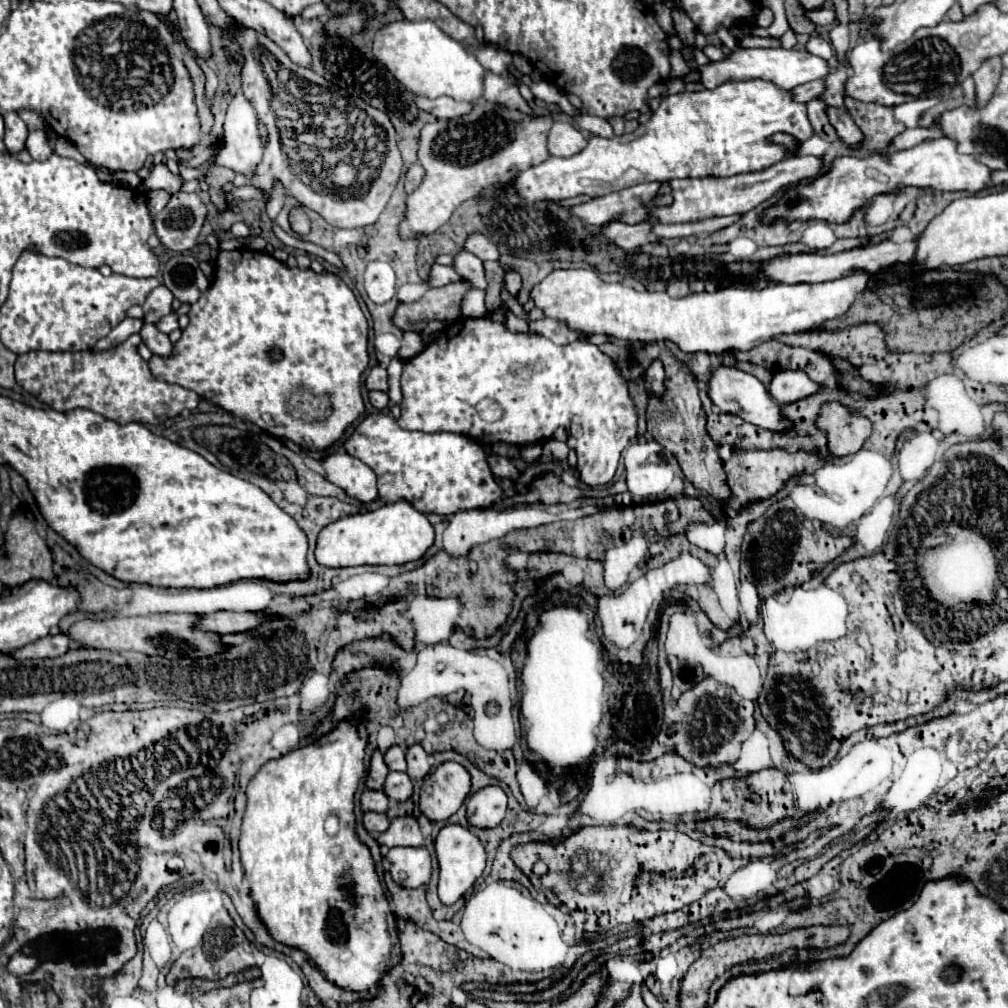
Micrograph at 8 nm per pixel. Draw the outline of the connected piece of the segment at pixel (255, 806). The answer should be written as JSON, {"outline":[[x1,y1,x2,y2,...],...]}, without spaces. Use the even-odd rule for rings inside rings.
{"outline":[[364,710,342,720,314,744,268,760,246,788,248,804,240,836,240,854,250,882,250,896,270,936,282,944,304,950,330,982,356,992,378,986,380,976,396,962,392,954,394,940,386,924,390,906,380,886,370,850,358,838,354,824,354,794,364,776,364,754,368,746,368,736,360,734,362,714],[328,814,336,814,340,822,340,830,334,836,324,830]]}

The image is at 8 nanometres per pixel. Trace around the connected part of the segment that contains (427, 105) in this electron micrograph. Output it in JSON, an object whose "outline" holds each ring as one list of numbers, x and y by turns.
{"outline":[[418,96,416,98,416,108,424,110,424,112,430,112,436,118,456,118,456,116,466,114,472,108,472,104,470,102,458,102,458,100,452,100,448,96,440,96,436,100]]}

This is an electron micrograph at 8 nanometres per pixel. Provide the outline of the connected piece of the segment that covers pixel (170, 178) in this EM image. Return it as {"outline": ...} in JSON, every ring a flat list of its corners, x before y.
{"outline":[[164,164,156,166,152,170,152,174,150,174,150,178,144,180,144,192,148,192,148,190,160,190,162,188,162,190,174,194,174,192,180,190,180,186,182,186,182,178,174,176]]}

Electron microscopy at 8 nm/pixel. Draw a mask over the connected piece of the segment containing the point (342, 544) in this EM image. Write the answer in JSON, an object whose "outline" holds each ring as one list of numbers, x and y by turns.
{"outline":[[400,500,394,504,384,504,378,510,344,516,320,532,314,556,320,566,328,568,348,568,362,564,404,564,420,560,422,554,434,542,434,528,426,516,414,510,408,502]]}

